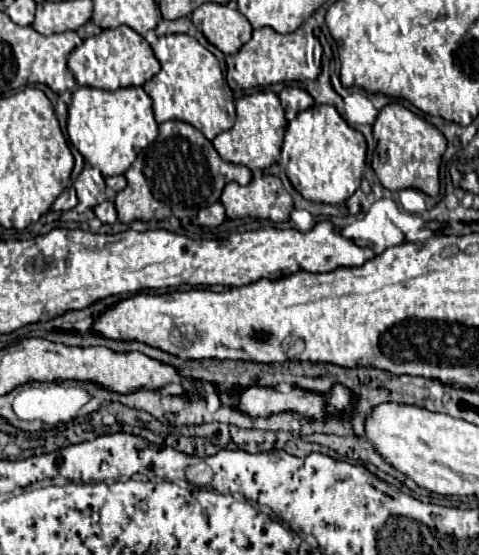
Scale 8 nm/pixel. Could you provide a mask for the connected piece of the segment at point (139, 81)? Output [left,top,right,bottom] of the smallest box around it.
[68,25,160,91]

